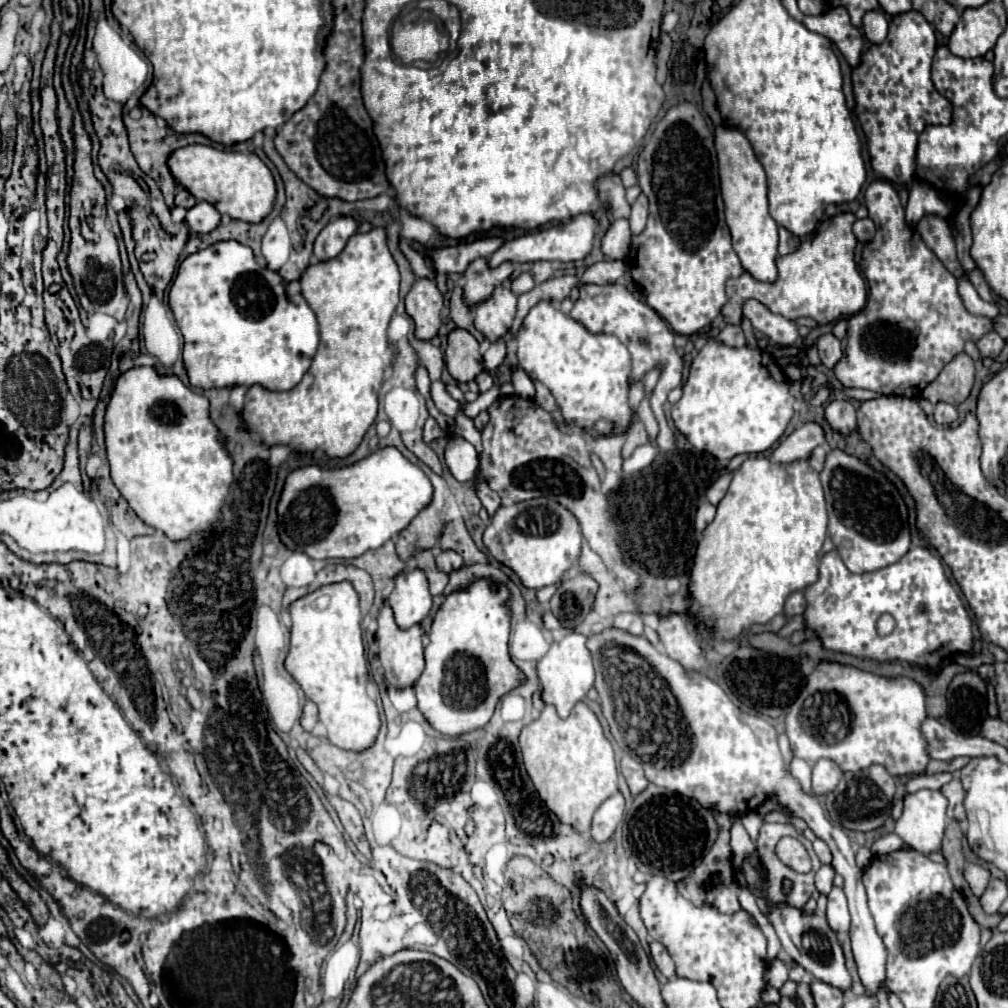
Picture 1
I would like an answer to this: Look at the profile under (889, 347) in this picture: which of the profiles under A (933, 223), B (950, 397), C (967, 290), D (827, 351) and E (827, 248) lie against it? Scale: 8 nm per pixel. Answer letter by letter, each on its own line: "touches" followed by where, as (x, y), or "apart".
A: touches (935, 254)
B: touches (939, 372)
C: touches (966, 307)
D: touches (842, 348)
E: touches (866, 293)

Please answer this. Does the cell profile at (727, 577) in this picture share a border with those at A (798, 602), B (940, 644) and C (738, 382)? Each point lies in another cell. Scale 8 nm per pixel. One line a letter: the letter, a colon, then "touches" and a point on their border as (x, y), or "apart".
A: touches (787, 598)
B: touches (813, 582)
C: touches (753, 455)

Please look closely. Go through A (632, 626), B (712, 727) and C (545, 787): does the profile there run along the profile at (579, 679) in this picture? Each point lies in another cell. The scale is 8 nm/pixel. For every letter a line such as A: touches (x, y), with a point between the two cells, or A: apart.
A: apart
B: touches (592, 663)
C: touches (557, 712)

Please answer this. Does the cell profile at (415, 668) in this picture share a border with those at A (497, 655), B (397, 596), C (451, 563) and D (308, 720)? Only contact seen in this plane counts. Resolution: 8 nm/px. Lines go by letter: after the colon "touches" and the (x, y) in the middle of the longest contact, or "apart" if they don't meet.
A: touches (423, 666)
B: touches (395, 620)
C: apart
D: apart

